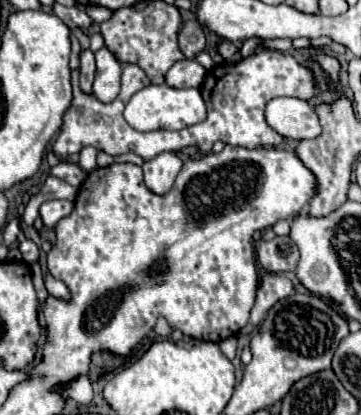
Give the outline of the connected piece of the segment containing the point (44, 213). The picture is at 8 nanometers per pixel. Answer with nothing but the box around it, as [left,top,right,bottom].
[40,200,74,228]

